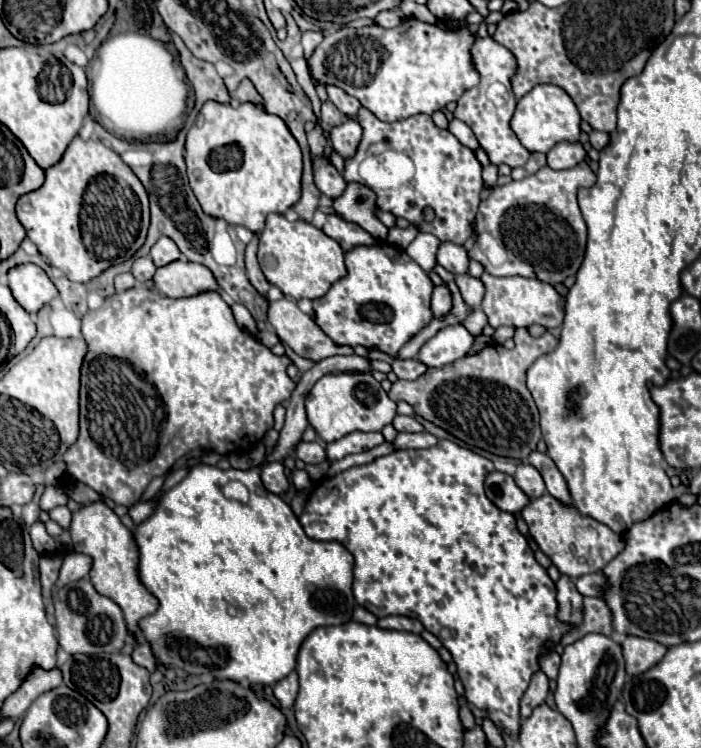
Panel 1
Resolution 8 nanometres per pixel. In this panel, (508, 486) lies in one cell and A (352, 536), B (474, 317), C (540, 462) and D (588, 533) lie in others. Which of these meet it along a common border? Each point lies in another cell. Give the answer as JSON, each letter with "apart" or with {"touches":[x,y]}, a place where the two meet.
{"A":{"touches":[491,499]},"B":"apart","C":"apart","D":{"touches":[524,506]}}

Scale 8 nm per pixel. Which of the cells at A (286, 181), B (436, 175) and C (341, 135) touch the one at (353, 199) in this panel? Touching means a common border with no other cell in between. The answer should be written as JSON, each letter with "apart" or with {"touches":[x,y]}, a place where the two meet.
{"A":"apart","B":{"touches":[368,187]},"C":"apart"}

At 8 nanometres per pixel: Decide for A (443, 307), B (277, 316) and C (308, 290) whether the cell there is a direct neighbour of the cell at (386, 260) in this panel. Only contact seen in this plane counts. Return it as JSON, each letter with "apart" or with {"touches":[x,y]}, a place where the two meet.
{"A":{"touches":[430,302]},"B":{"touches":[330,337]},"C":{"touches":[336,280]}}

